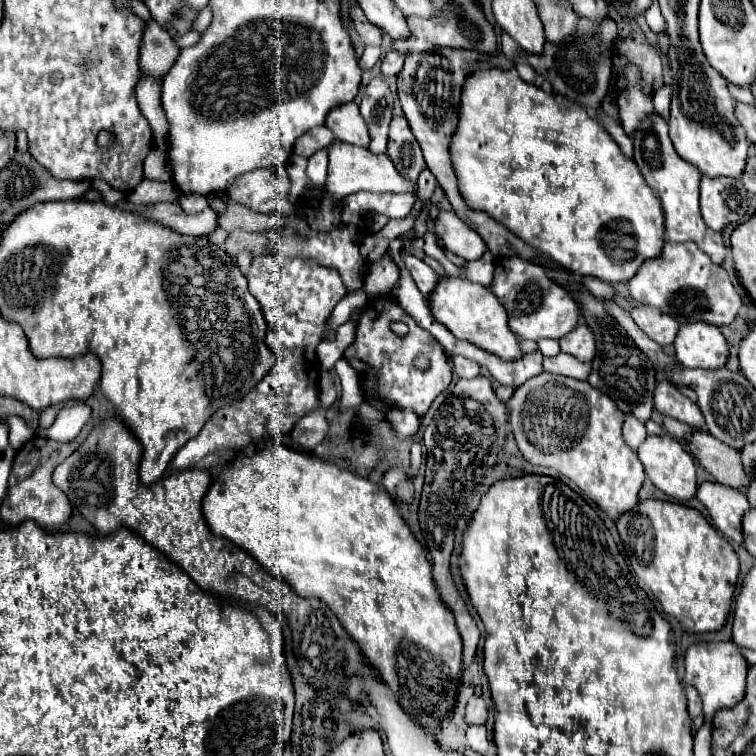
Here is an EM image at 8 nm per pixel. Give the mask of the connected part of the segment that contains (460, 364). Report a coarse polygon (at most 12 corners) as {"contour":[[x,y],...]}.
{"contour":[[452,356],[458,378],[474,378],[480,366],[474,360]]}

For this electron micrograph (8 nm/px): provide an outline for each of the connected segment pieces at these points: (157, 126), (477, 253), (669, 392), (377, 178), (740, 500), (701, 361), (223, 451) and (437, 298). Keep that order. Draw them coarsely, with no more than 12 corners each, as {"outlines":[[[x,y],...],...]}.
{"outlines":[[[140,72],[136,100],[148,118],[158,150],[166,150],[168,122],[160,84]],[[440,210],[434,232],[464,260],[486,252],[484,240],[454,212]],[[658,380],[654,406],[692,428],[702,412],[668,380]],[[334,140],[326,188],[334,200],[412,192],[388,156]],[[716,482],[698,484],[696,498],[716,530],[742,542],[742,492]],[[710,324],[680,326],[674,348],[686,368],[720,368],[726,338]],[[316,260],[246,276],[278,364],[170,470],[222,466],[320,407],[316,346],[346,296]],[[442,276],[428,304],[460,340],[522,356],[486,286]]]}

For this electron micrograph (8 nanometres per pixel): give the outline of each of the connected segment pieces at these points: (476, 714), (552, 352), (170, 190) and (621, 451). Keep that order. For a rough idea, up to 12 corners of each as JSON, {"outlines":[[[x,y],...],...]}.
{"outlines":[[[472,696],[464,720],[468,726],[480,726],[488,718],[488,706]],[[540,340],[544,356],[560,354],[558,340]],[[142,180],[128,200],[136,206],[178,202],[174,184]],[[542,372],[506,406],[530,464],[612,520],[644,466],[588,382]]]}

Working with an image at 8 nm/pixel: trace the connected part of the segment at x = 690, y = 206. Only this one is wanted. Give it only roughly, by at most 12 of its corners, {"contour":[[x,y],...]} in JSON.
{"contour":[[640,122],[634,162],[664,208],[664,238],[694,242],[714,264],[722,234],[698,208],[702,174],[674,152],[668,122]]}

